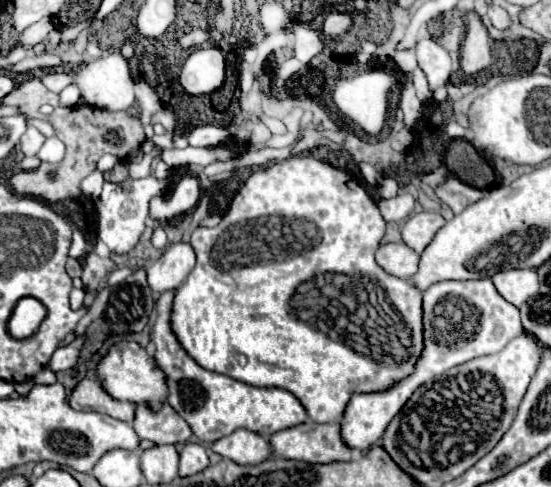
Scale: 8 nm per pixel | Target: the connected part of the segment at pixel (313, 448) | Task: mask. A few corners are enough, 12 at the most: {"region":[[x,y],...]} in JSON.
{"region":[[341,424],[299,426],[275,432],[275,456],[311,464],[347,462],[353,450]]}

